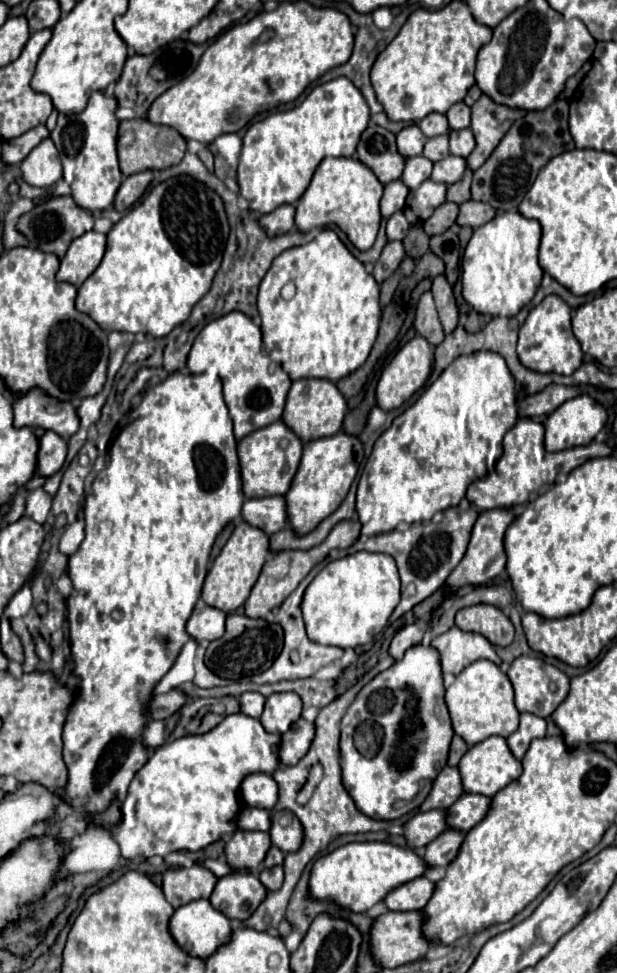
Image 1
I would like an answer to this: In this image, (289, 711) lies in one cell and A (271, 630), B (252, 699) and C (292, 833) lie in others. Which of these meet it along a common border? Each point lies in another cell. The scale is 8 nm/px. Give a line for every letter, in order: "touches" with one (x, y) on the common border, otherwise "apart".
A: apart
B: touches (263, 707)
C: apart

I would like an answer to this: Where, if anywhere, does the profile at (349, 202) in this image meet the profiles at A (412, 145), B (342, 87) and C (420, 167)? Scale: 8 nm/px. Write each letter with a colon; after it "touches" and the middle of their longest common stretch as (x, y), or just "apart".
A: apart
B: touches (315, 170)
C: apart

